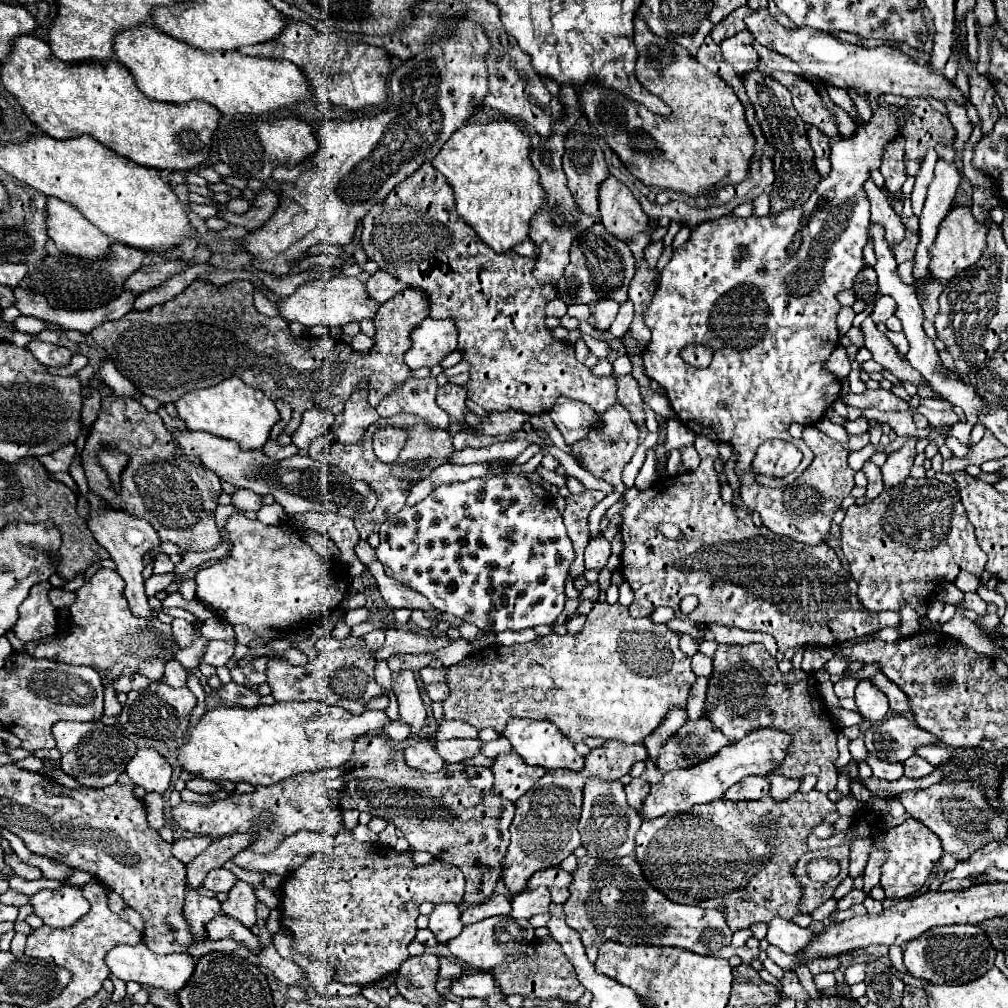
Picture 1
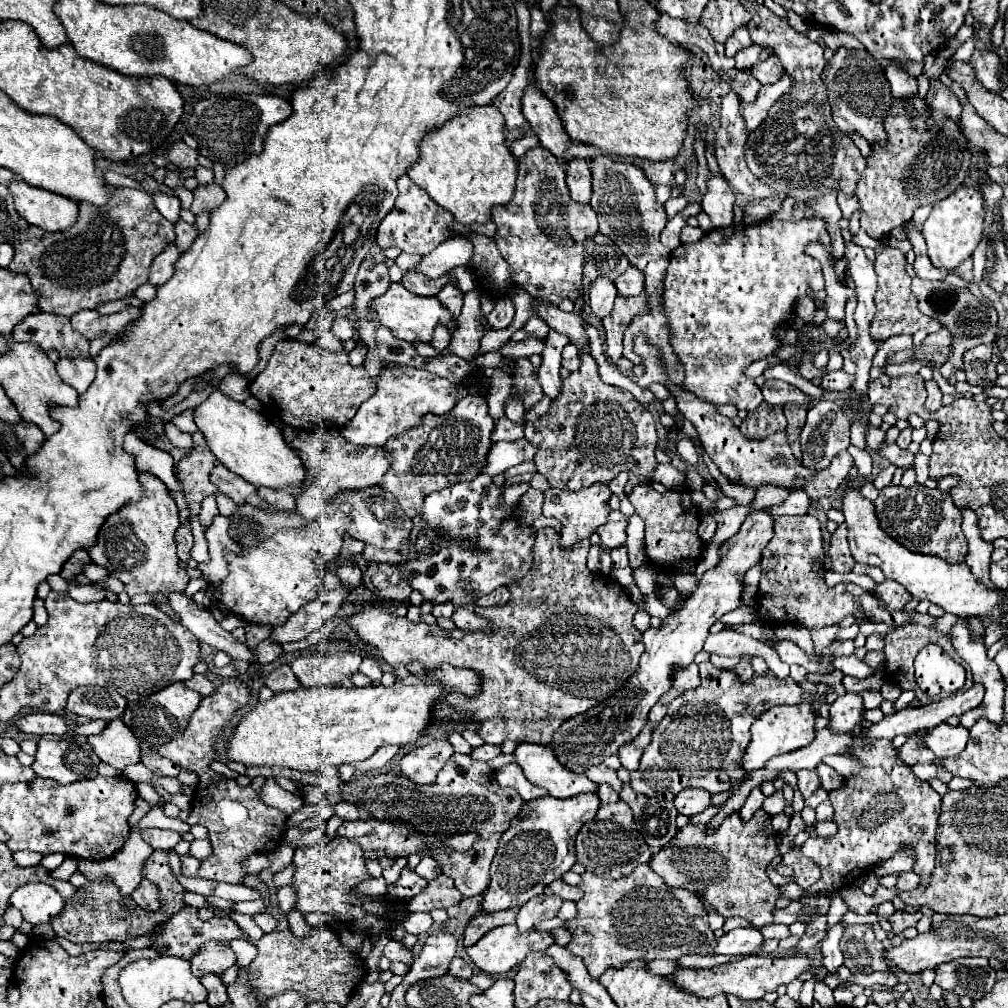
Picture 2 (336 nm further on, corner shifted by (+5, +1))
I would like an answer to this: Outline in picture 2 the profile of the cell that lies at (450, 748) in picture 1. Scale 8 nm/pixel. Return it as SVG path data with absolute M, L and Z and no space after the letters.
M482 744L480 748L474 748L474 750L472 750L472 758L480 760L480 762L488 762L488 760L496 758L500 752L502 752L502 750L500 750L500 746L496 746L496 744Z

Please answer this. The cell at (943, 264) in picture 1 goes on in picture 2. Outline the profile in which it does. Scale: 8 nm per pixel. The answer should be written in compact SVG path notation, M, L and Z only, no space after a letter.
M958 188L954 194L950 194L950 198L938 202L932 208L922 228L928 246L928 256L934 262L934 266L942 270L954 270L968 256L972 256L974 248L978 246L984 234L984 218L986 218L986 210L984 210L982 194L976 188Z

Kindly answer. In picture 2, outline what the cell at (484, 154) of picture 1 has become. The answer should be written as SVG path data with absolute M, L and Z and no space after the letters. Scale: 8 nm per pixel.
M494 104L486 106L470 106L468 110L462 110L448 122L444 122L438 128L432 128L424 138L420 140L420 158L406 170L406 176L418 184L422 190L428 192L428 196L448 210L460 224L474 224L474 222L490 222L490 210L494 204L502 204L510 200L510 194L514 194L514 174L516 160L510 154L504 138L504 118L496 110Z

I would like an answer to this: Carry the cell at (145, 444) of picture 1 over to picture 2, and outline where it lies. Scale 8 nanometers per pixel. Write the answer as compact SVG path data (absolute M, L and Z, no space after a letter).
M60 358L56 362L56 370L60 374L60 378L72 386L78 394L84 394L90 386L90 382L94 380L96 368L94 368L94 360L86 358L86 360L72 360L72 358Z

